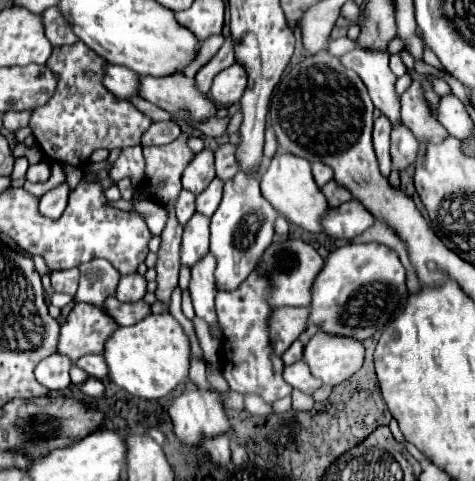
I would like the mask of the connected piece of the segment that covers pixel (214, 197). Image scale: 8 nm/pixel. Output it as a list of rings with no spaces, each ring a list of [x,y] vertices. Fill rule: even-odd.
[[[213,178],[209,188],[197,196],[197,212],[201,212],[203,216],[213,216],[213,212],[221,202],[221,190],[223,190],[223,182],[219,178]]]

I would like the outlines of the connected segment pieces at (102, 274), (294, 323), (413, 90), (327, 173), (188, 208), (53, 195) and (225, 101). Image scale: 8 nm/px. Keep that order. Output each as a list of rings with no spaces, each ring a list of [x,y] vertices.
[[[103,258],[81,264],[79,272],[81,280],[79,280],[79,290],[73,298],[75,304],[87,302],[93,306],[101,306],[107,296],[115,294],[115,288],[121,278],[121,274]]]
[[[275,308],[269,316],[269,338],[273,352],[281,356],[305,330],[309,308]]]
[[[417,80],[401,94],[401,120],[411,128],[419,142],[441,142],[447,134],[445,128],[433,118]]]
[[[317,162],[317,164],[313,164],[313,178],[315,178],[315,182],[319,186],[323,186],[323,184],[327,184],[333,178],[333,170],[329,166]]]
[[[183,190],[175,208],[177,208],[177,220],[179,220],[179,224],[185,226],[189,222],[189,218],[195,214],[195,196],[191,192]]]
[[[61,184],[53,190],[49,190],[41,200],[39,200],[39,212],[43,216],[49,218],[59,218],[67,206],[67,196],[69,196],[69,188],[67,184]]]
[[[233,64],[215,76],[209,98],[215,104],[223,104],[223,106],[237,104],[245,92],[245,86],[247,86],[245,70],[239,64]]]

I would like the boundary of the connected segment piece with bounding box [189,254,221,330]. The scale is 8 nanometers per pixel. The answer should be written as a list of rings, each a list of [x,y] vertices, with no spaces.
[[[207,254],[201,264],[197,264],[195,268],[191,268],[191,284],[189,284],[189,292],[191,292],[191,300],[193,300],[193,308],[195,314],[199,318],[203,318],[209,328],[217,328],[221,330],[221,326],[217,324],[217,314],[215,314],[215,278],[213,278],[213,270],[215,270],[215,258],[211,254]]]

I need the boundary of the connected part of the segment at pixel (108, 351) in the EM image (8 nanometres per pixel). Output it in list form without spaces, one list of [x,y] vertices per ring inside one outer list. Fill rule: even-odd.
[[[151,314],[141,322],[117,328],[105,342],[103,358],[109,368],[109,380],[125,388],[131,396],[157,400],[167,396],[189,374],[189,338],[171,314]]]

